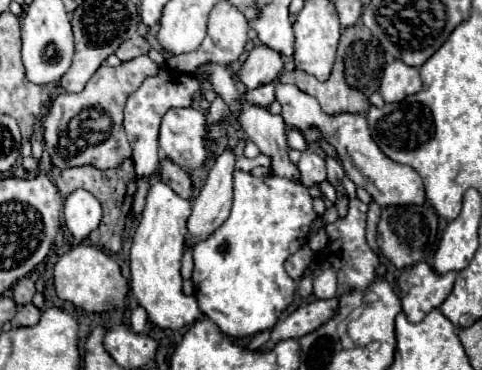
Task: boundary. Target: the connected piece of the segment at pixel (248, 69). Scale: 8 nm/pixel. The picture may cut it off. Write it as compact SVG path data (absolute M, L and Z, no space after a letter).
M265 45L253 47L245 59L245 63L239 69L239 79L245 85L245 89L257 89L265 83L277 81L279 73L283 71L283 59L277 57L271 49L265 49Z

